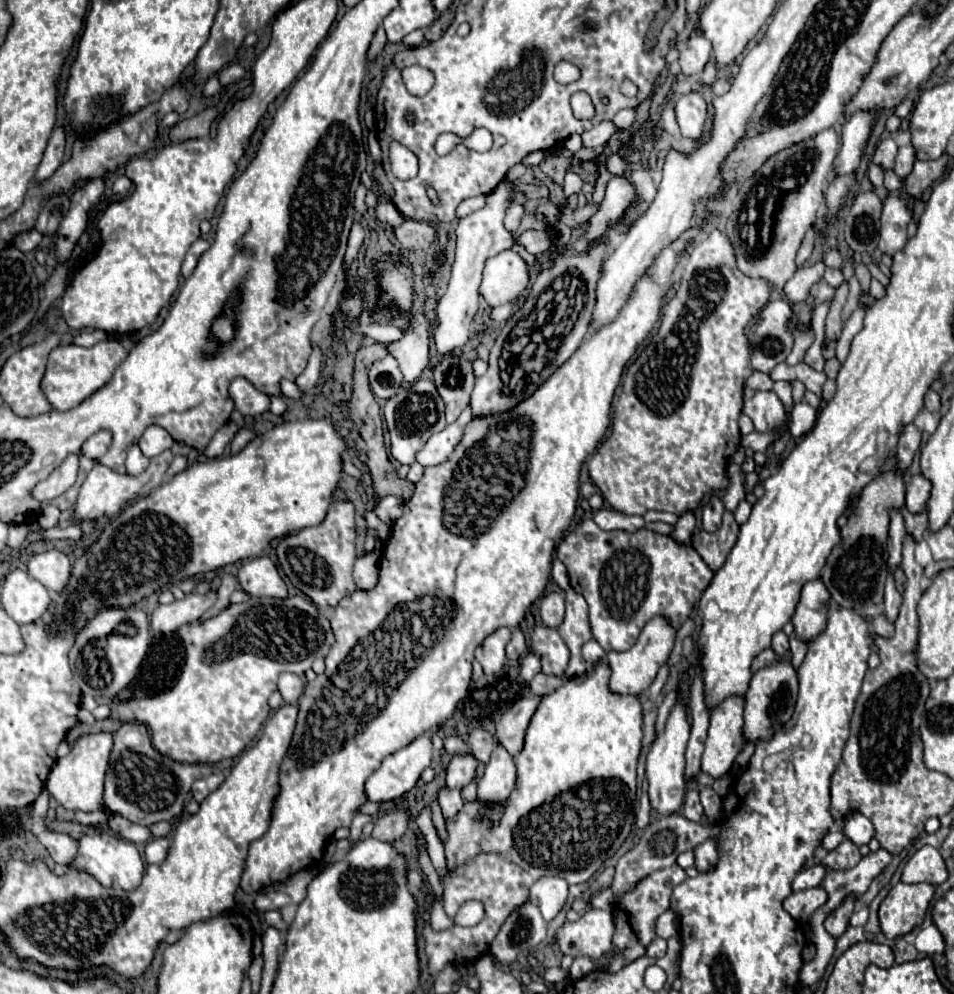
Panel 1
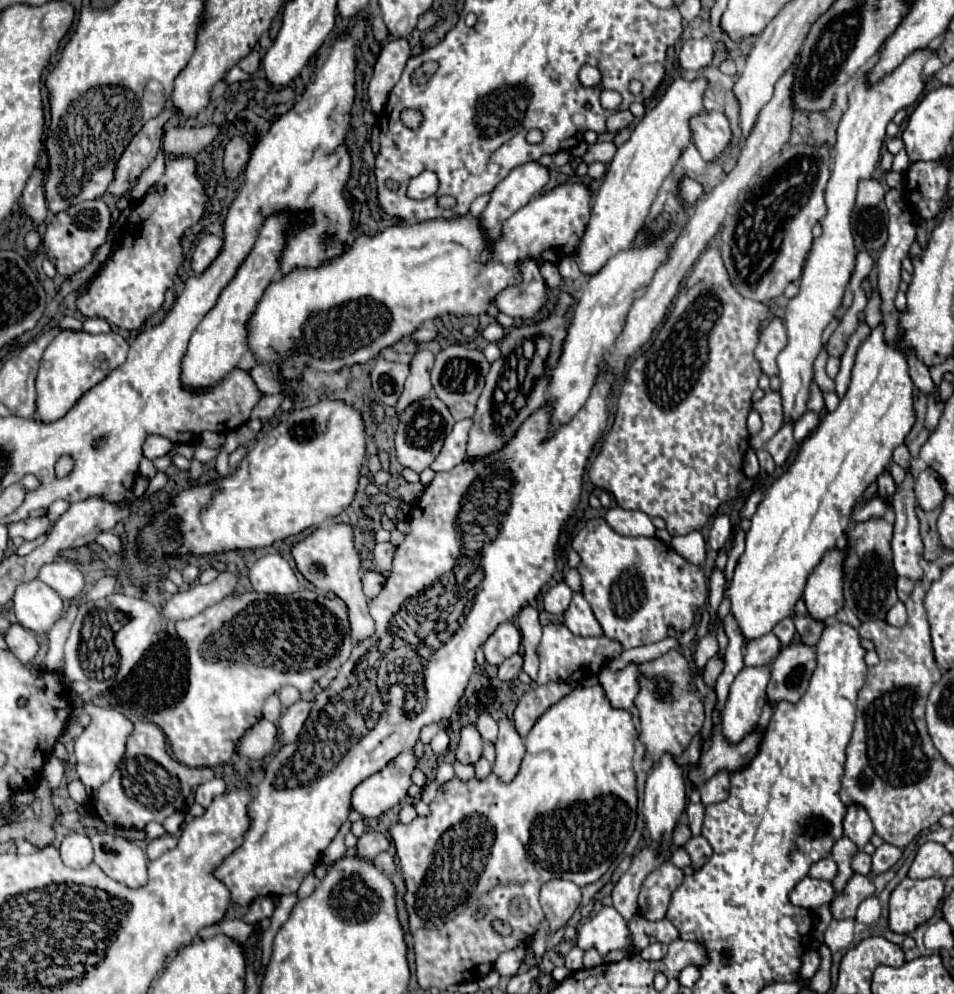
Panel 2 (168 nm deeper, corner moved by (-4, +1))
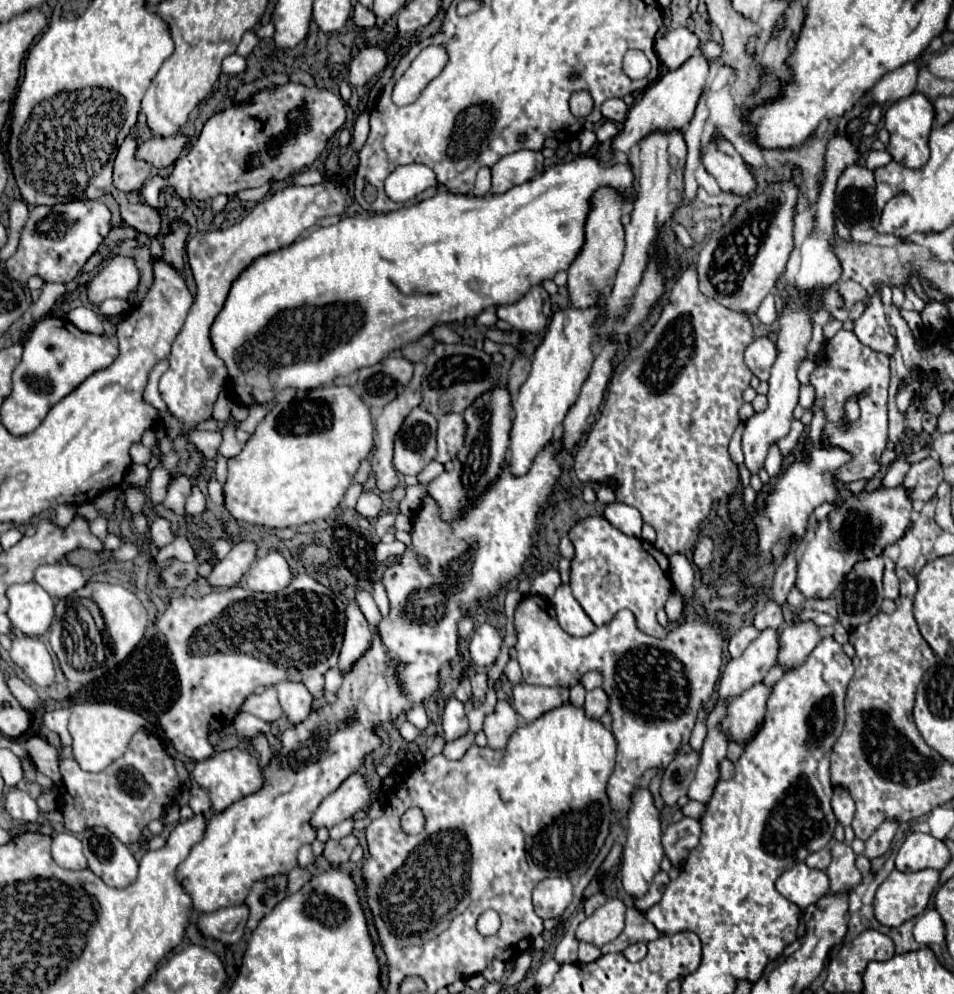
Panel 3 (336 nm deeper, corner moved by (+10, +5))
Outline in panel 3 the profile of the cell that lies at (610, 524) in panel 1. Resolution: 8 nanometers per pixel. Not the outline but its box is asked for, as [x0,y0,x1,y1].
[604,503,642,537]

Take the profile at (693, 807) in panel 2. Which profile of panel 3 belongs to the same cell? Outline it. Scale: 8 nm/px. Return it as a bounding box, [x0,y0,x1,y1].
[682,801,704,819]

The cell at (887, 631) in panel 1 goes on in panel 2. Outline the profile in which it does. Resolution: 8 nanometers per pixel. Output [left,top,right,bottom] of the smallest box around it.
[886,601,906,627]

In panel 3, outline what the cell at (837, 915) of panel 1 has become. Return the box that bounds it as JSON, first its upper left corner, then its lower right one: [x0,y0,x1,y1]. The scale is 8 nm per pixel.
[826,843,862,895]

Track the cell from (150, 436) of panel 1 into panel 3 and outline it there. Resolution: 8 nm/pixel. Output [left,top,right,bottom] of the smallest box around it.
[130,443,152,465]

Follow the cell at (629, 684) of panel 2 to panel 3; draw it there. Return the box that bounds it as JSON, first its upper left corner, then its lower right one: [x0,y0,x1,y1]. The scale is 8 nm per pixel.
[584,687,608,719]

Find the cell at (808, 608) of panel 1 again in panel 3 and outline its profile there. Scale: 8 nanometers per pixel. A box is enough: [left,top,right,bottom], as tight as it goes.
[796,487,912,599]

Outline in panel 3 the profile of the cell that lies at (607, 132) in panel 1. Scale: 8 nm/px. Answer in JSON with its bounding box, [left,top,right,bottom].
[602,99,628,123]

